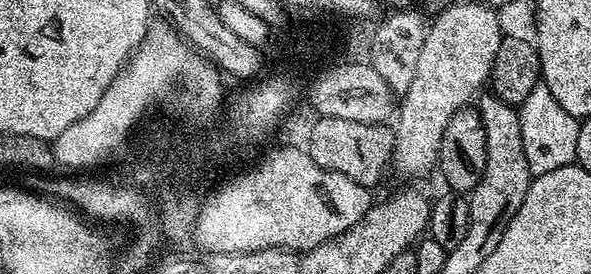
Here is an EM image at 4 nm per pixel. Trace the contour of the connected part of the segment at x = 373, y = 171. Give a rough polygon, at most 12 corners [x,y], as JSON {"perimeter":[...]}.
{"perimeter":[[320,117],[308,156],[363,187],[392,156],[394,131]]}

